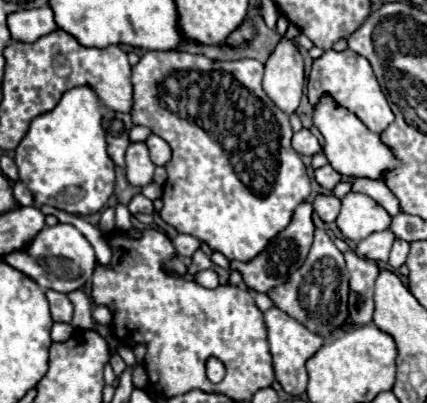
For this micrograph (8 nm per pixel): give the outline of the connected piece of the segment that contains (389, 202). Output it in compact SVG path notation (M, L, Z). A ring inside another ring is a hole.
M352 179L352 191L370 195L370 197L376 199L390 215L400 213L400 203L398 203L396 195L394 195L382 181L372 181L372 179Z

